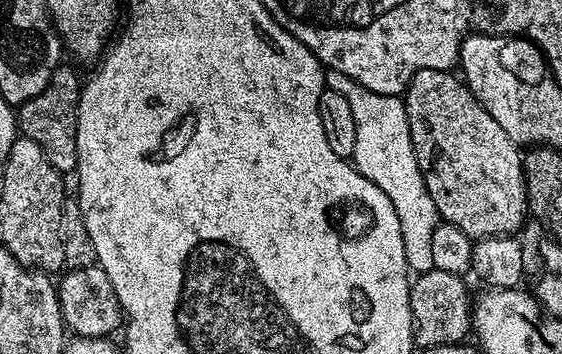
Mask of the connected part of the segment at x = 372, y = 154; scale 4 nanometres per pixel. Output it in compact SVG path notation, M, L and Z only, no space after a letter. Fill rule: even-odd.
M334 69L326 72L325 84L331 91L339 91L339 95L351 103L351 115L355 115L352 164L364 177L371 179L371 183L375 183L375 187L379 187L387 199L391 199L391 207L395 207L395 215L399 215L399 231L403 233L403 251L407 255L410 270L414 274L431 271L434 269L431 235L439 224L439 218L435 199L431 199L415 159L404 100L400 96L379 95Z

